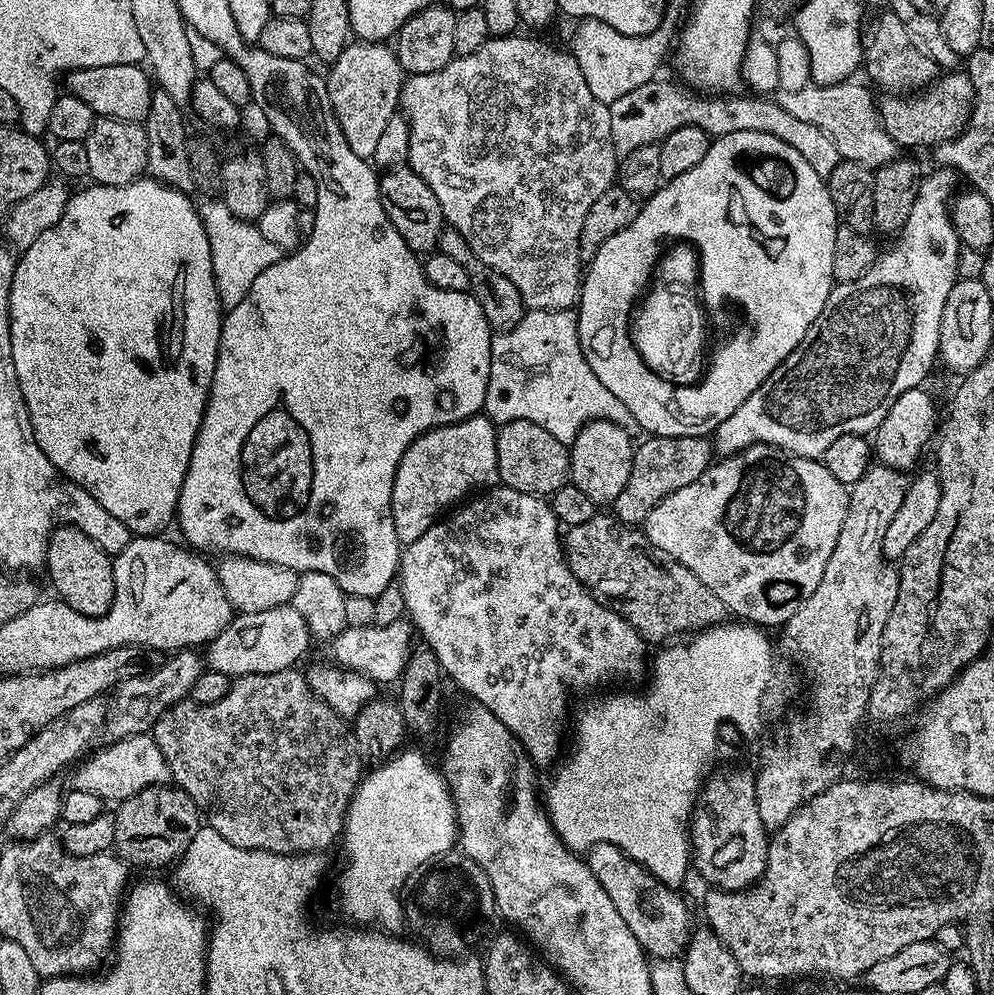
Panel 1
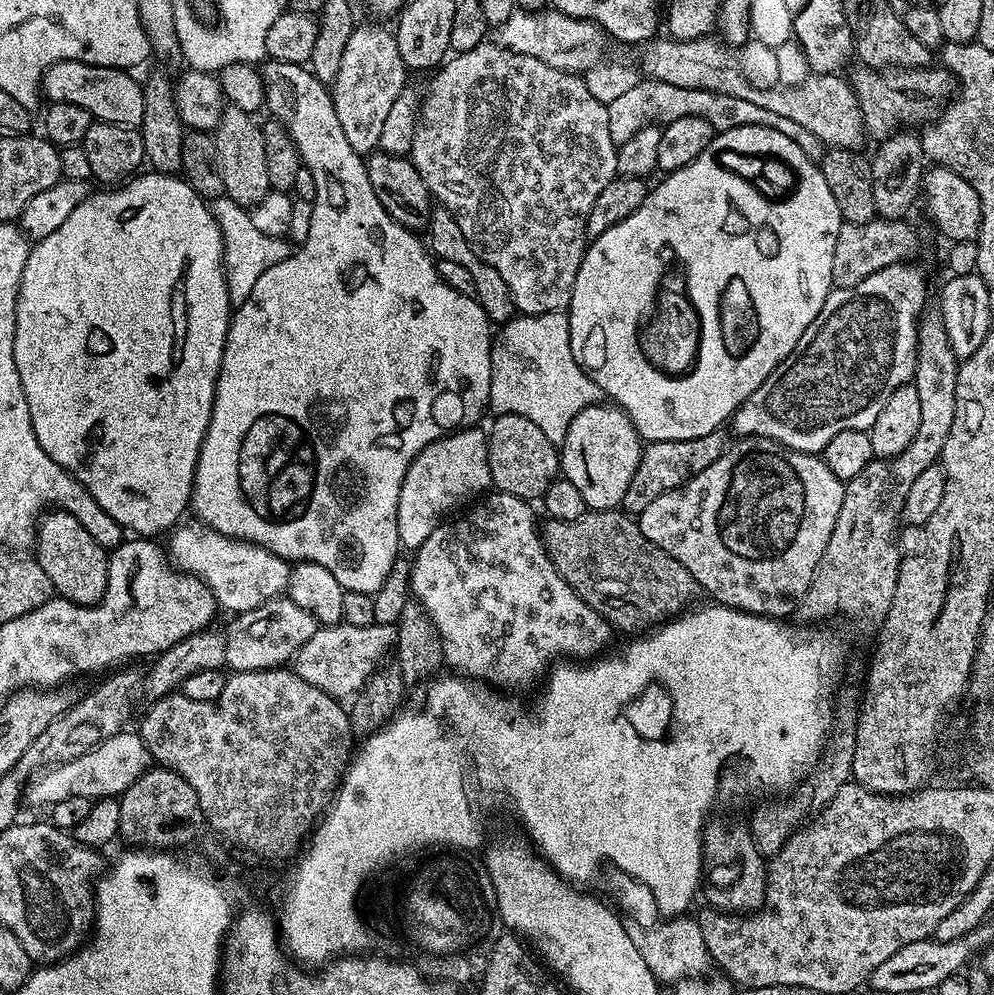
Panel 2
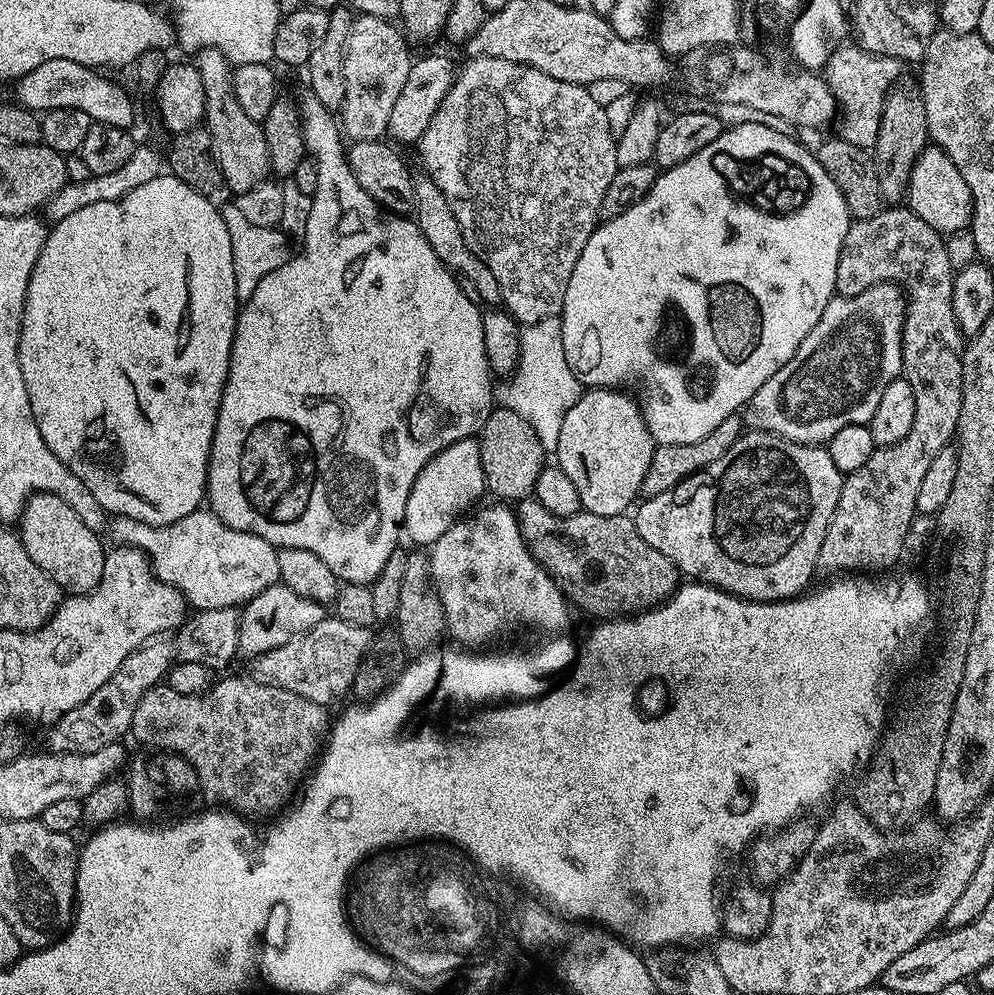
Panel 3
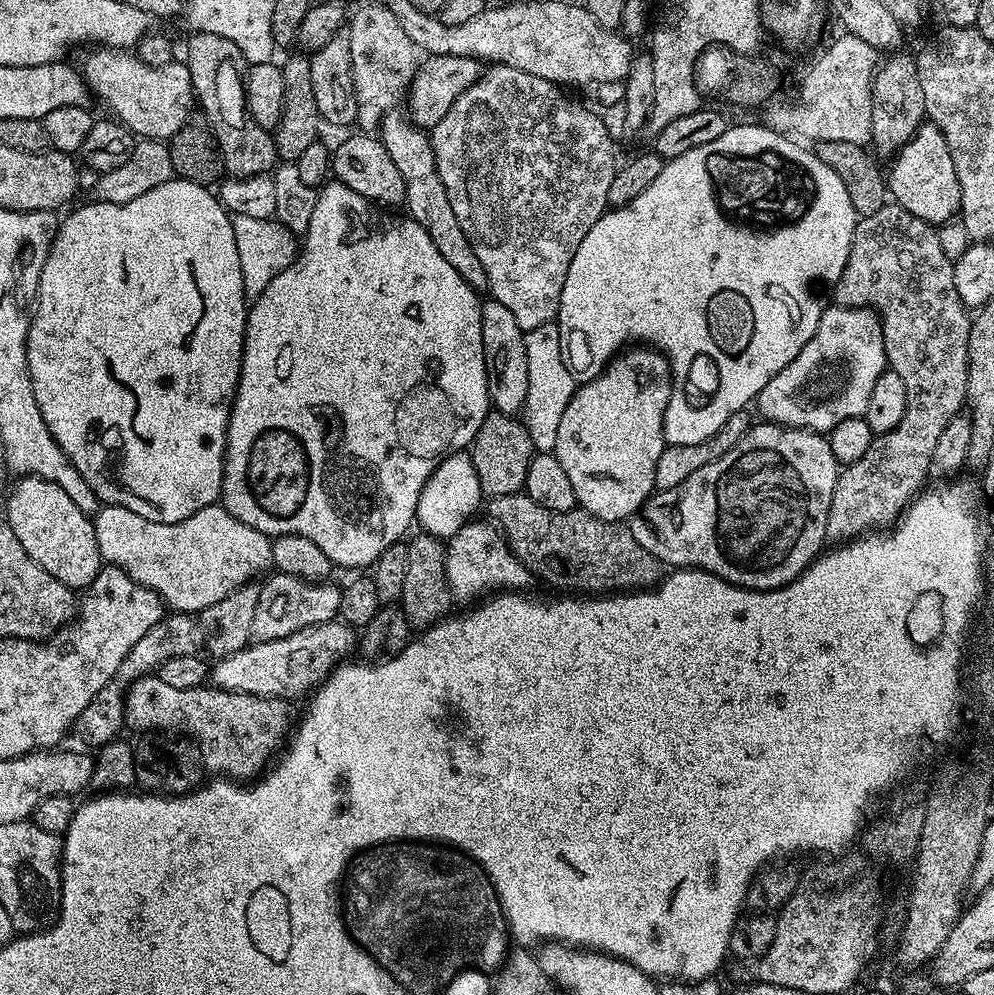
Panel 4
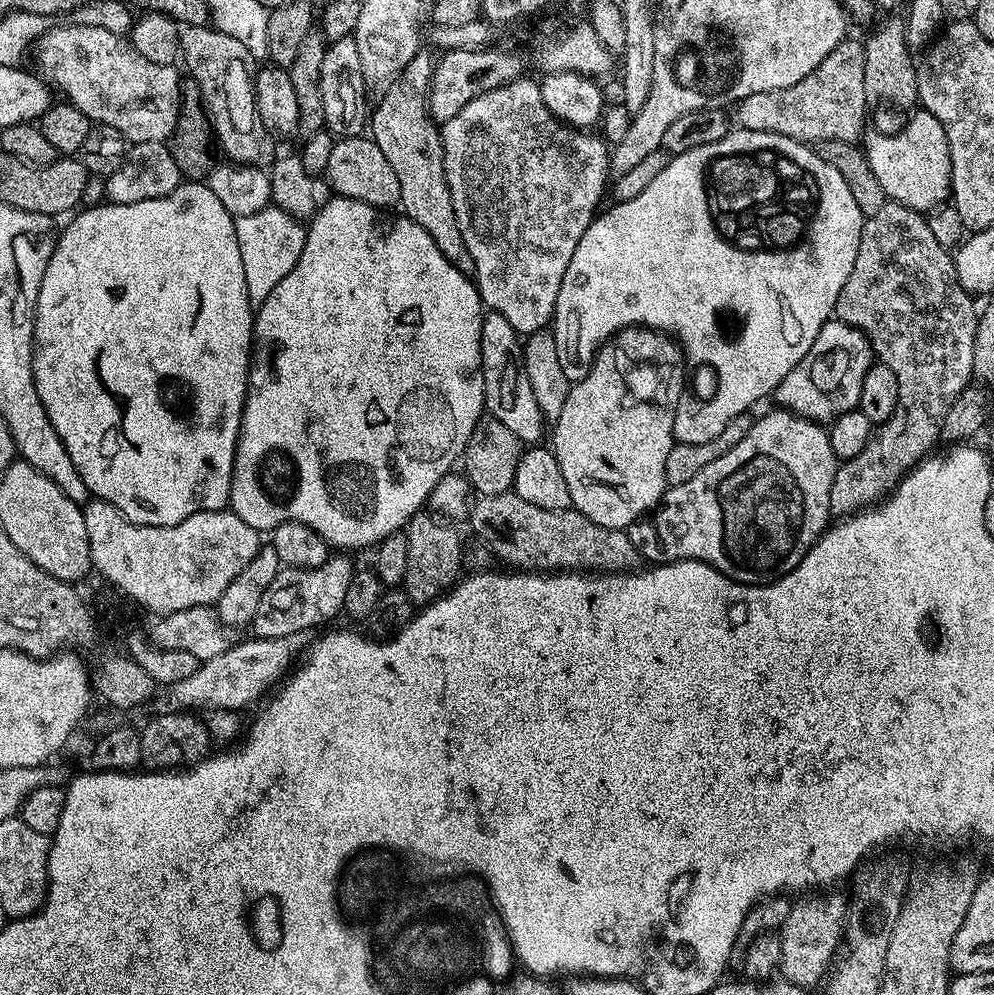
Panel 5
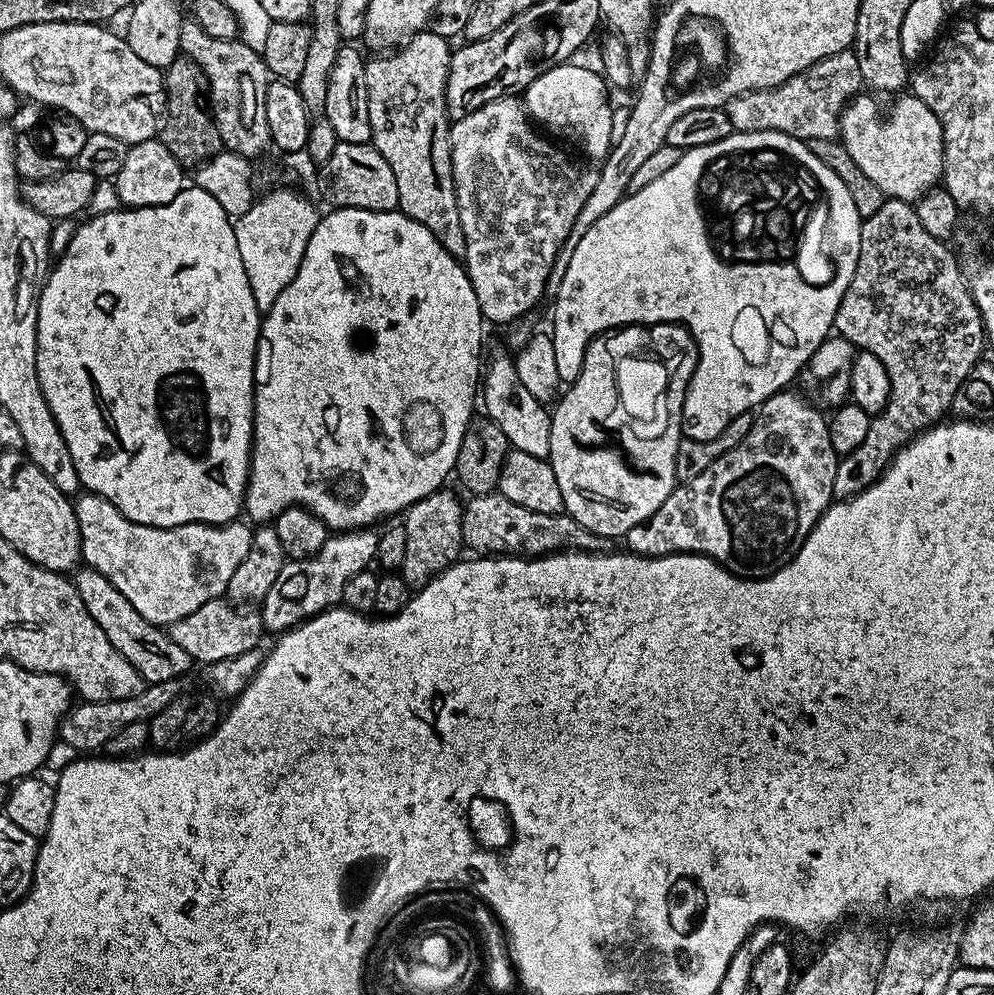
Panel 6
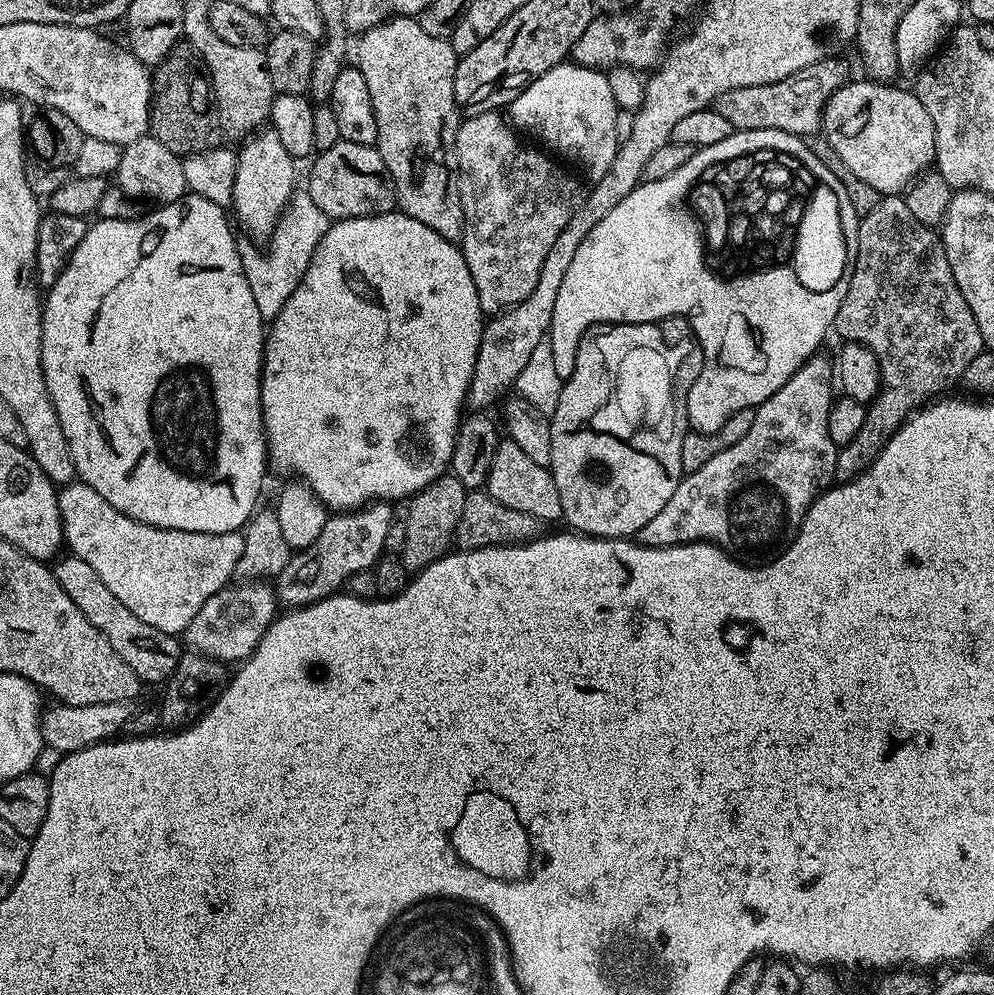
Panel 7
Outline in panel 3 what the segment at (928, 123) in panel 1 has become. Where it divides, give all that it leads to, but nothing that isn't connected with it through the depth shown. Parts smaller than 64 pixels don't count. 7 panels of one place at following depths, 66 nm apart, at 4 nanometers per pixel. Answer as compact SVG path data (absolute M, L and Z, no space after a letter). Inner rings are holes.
M855 42L845 43L822 69L829 90L834 94L838 109L839 139L854 142L854 146L871 149L876 145L878 126L882 118L882 106L888 91L901 79L902 61L898 58L876 56L859 47Z

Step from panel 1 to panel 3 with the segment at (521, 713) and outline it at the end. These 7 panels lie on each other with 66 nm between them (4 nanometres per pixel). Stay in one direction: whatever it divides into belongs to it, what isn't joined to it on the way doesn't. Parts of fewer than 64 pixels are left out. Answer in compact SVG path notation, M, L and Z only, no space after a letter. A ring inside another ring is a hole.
M492 502L489 508L479 508L456 519L427 553L432 585L442 602L442 610L446 610L447 635L453 636L456 639L453 641L465 649L480 650L491 645L488 643L495 636L512 632L515 628L541 628L544 634L563 633L564 627L572 620L573 609L554 578L550 578L547 570L530 554L515 511L504 502Z

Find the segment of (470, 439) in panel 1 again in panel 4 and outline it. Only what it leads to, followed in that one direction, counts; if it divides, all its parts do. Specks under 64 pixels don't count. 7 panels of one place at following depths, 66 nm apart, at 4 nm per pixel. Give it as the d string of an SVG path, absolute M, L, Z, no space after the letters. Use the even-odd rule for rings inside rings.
M467 451L454 452L442 461L434 470L434 474L430 474L430 478L426 478L422 494L418 494L416 524L421 533L437 536L439 540L447 542L479 513L476 512L479 508L481 511L482 493L478 482L478 470L474 470L474 462Z

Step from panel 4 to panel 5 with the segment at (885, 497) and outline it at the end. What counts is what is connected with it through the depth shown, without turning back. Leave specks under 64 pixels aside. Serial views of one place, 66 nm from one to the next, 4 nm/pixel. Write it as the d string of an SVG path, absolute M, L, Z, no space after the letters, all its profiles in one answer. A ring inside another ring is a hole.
M885 202L882 210L865 219L862 238L858 242L858 258L854 258L854 270L850 270L850 278L846 278L842 294L838 294L834 316L863 332L872 344L875 359L890 366L894 378L898 378L898 406L894 406L894 414L886 418L886 422L873 427L872 437L862 451L837 467L834 486L830 486L833 517L843 518L879 504L907 472L935 449L932 448L935 444L941 443L942 422L946 422L954 398L958 398L973 379L978 308L972 303L973 297L956 277L953 253L938 246L921 213L895 202Z

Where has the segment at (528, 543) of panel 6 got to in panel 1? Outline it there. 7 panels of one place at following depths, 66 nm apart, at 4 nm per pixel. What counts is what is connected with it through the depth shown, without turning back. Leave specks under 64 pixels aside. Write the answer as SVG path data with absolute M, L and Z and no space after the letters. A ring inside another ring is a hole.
M597 514L579 526L568 528L563 541L564 554L574 578L582 582L582 586L598 603L626 618L626 622L630 622L630 626L634 626L641 638L652 646L675 641L672 640L675 636L687 637L689 634L703 632L705 628L715 628L717 624L723 624L729 619L730 613L722 598L718 598L714 590L709 590L691 570L686 570L682 562L670 558L666 550L655 548L639 527L624 524L615 515L607 515Z

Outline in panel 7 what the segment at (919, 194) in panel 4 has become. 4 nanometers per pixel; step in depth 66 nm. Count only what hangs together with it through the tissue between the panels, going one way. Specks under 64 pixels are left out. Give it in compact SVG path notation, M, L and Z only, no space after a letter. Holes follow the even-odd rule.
M867 78L855 80L844 84L826 102L822 135L862 182L882 194L903 193L917 176L933 167L934 122L930 122L930 114L918 102L915 91Z

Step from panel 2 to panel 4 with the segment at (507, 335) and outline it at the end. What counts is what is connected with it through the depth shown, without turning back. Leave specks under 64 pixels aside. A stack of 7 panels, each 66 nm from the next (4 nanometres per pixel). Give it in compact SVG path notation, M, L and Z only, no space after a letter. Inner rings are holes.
M553 322L543 324L525 335L526 362L529 370L529 386L526 387L526 398L522 409L522 423L527 428L532 447L537 453L556 450L558 422L562 422L562 410L578 387L578 381L566 370L566 362L560 349L560 325Z

